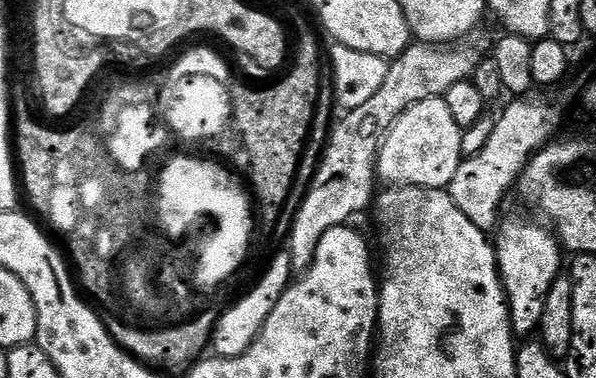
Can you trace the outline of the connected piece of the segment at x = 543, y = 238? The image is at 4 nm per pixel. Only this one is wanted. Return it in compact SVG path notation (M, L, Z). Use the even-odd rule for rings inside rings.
M507 220L495 232L497 269L501 285L505 288L505 301L509 303L509 322L514 333L521 337L528 332L536 333L541 327L547 290L551 290L551 282L555 282L555 278L563 272L563 252L556 235L548 227L540 228L529 220Z

